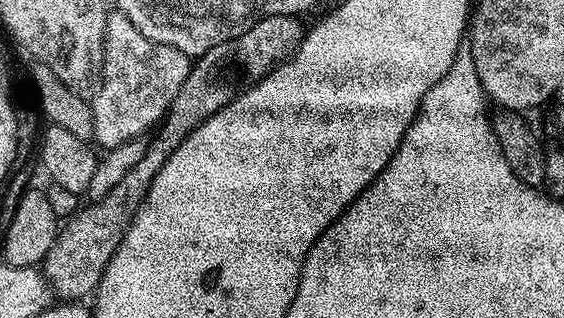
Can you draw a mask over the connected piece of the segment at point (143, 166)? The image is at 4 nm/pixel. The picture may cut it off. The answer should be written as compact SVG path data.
M269 16L244 30L244 34L220 46L212 46L208 54L197 57L191 63L188 78L184 78L184 86L180 86L180 94L176 94L169 112L157 129L159 132L156 140L147 143L140 162L132 166L132 170L128 170L126 177L117 186L112 186L108 194L87 203L87 208L86 205L79 207L61 225L52 250L48 250L46 259L40 265L49 291L55 297L58 295L59 301L82 302L97 289L112 254L124 238L134 211L148 194L152 178L156 178L160 166L168 162L172 150L176 150L176 146L180 146L180 142L184 142L184 138L188 138L188 134L192 134L196 126L228 106L228 102L232 102L238 95L239 86L249 86L262 80L273 68L277 68L297 52L304 35L304 24L302 28L300 21L298 16Z

